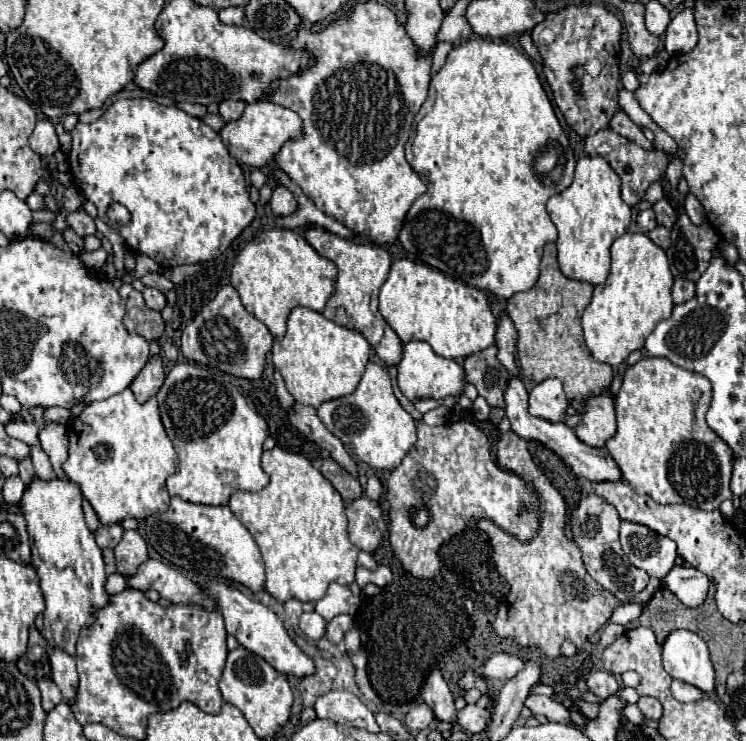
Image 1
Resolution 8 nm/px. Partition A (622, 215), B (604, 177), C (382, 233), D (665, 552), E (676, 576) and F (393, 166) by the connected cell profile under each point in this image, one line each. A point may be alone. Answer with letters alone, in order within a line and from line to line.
A B
C F
D
E

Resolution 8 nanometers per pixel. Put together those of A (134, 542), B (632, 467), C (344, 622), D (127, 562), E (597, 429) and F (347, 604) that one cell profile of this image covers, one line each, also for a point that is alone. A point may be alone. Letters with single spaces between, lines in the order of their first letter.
A D
B
C
E
F

